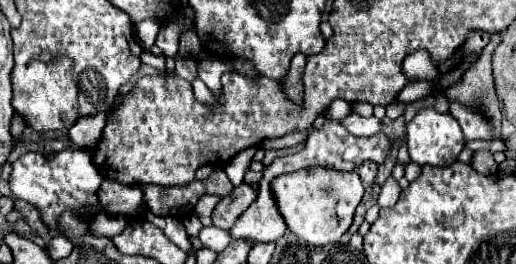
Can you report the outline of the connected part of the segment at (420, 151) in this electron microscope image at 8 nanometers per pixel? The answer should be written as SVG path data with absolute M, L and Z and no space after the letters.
M427 107L427 109L421 109L407 123L407 147L409 147L409 157L413 163L443 167L457 161L457 155L465 147L465 139L455 117L449 117L449 113L439 113L433 107Z

